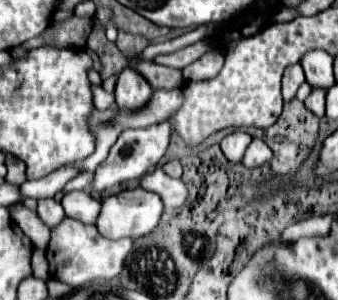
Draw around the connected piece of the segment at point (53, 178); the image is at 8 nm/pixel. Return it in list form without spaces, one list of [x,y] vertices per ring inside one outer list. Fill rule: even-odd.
[[[61,167],[61,169],[53,171],[51,175],[43,177],[43,179],[25,181],[21,185],[21,199],[23,197],[33,197],[33,199],[55,197],[55,193],[61,191],[65,187],[65,183],[69,183],[71,179],[75,179],[79,173],[83,173],[83,169],[77,169],[77,167]]]

